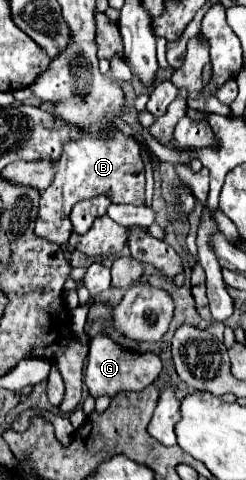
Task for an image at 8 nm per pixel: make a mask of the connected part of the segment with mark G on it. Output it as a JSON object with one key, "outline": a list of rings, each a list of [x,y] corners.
{"outline":[[[100,333],[90,341],[88,367],[86,367],[84,383],[88,387],[88,393],[94,399],[98,399],[102,395],[108,395],[112,399],[120,391],[142,391],[144,387],[148,387],[150,383],[156,381],[156,377],[160,375],[160,369],[162,369],[162,363],[158,359],[158,355],[154,355],[154,353],[136,355],[132,351],[124,351],[110,337]]]}

